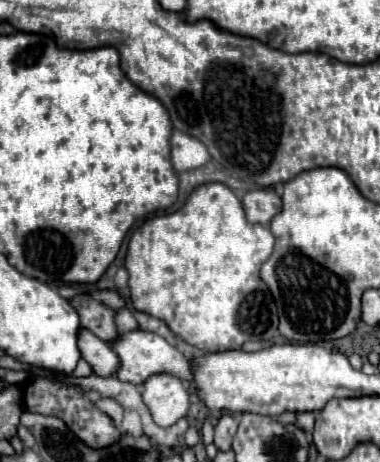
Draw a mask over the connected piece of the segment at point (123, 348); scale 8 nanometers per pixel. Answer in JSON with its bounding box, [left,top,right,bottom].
[111,330,191,384]

